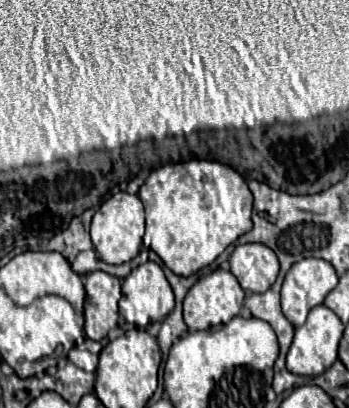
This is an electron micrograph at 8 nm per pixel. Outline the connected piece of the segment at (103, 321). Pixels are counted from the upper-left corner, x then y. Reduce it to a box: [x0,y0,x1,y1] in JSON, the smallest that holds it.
[84,272,122,342]

